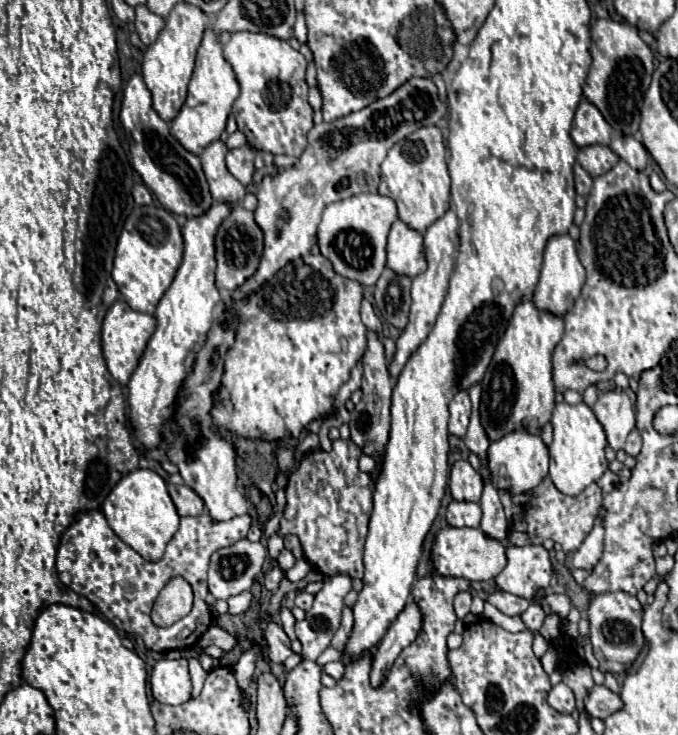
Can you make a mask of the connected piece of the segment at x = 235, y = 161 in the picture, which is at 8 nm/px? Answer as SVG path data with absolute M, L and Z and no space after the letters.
M246 144L242 148L234 148L226 156L226 166L228 166L230 174L244 186L248 186L252 182L252 176L256 170L254 158L256 158L256 150L250 144Z

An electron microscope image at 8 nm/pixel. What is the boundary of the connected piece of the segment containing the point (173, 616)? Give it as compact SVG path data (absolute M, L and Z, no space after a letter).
M174 576L158 594L152 610L152 620L158 626L170 626L192 608L192 588L182 576Z

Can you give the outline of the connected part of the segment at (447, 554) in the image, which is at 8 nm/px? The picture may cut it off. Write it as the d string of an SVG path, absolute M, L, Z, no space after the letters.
M448 526L436 534L436 542L434 542L434 550L432 550L432 562L434 562L436 572L442 576L456 576L456 578L466 578L470 582L482 582L482 580L496 578L508 560L506 560L504 542L486 536L478 528Z

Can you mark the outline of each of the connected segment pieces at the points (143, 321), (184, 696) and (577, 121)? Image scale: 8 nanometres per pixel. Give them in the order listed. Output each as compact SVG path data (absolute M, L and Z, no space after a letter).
M118 300L108 308L104 324L102 324L102 352L104 352L104 360L106 360L110 374L122 386L126 386L130 376L134 374L134 370L136 370L136 366L138 366L138 362L144 354L144 348L146 348L150 336L154 334L154 330L156 330L156 318L152 314L132 310L124 300Z
M162 658L150 672L150 688L154 700L170 706L178 706L190 700L192 682L188 674L188 660Z
M586 98L580 100L576 110L570 136L576 146L590 146L590 144L608 144L612 134L612 126L604 120L602 112Z

